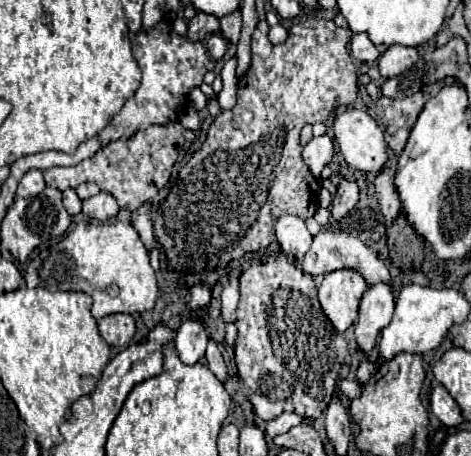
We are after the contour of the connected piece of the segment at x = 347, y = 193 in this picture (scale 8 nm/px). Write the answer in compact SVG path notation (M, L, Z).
M340 175L338 191L336 191L334 201L332 201L332 217L336 221L340 221L350 209L354 209L354 205L358 203L358 193L360 193L358 183L354 179L346 179Z

